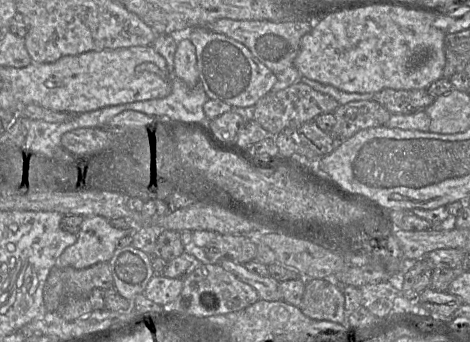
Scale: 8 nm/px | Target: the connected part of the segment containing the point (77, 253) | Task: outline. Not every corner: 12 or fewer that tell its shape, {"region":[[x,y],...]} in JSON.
{"region":[[102,216],[83,218],[76,242],[55,267],[85,269],[109,262],[119,240]]}

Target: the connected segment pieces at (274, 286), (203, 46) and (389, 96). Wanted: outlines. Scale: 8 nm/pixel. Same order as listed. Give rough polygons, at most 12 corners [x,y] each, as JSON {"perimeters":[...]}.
{"perimeters":[[[222,260],[219,265],[252,286],[260,299],[282,300],[279,282],[260,276],[244,264]],[[205,27],[195,47],[208,98],[254,106],[277,81],[242,43]],[[383,89],[373,99],[391,114],[425,110],[435,97],[427,89]]]}

